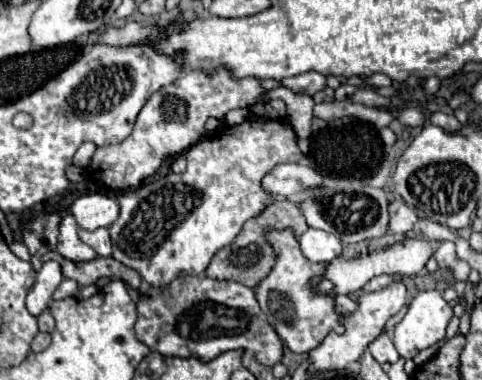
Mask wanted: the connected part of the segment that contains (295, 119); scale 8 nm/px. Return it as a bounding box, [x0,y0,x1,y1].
[268,88,314,138]

